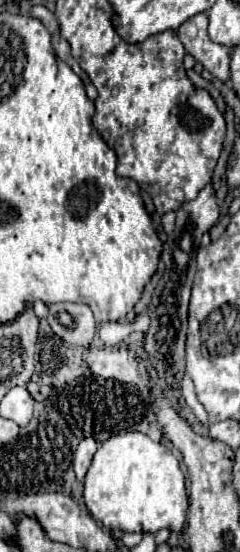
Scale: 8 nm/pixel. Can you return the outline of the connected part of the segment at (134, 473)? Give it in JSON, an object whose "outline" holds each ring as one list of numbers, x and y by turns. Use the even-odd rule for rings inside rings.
{"outline":[[136,431,114,435,98,447,84,479,84,501,96,521,100,521,110,531,120,531,120,533,156,533,164,527,178,533,184,525,188,511,184,473,180,471,178,459,172,455,172,451,166,445,154,443,148,435]]}

